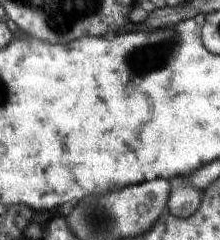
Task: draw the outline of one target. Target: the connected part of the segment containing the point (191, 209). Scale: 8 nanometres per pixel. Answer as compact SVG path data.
M183 176L171 186L171 196L167 200L167 208L177 218L189 218L191 214L197 212L203 192L204 190L197 188L190 181L189 176Z

